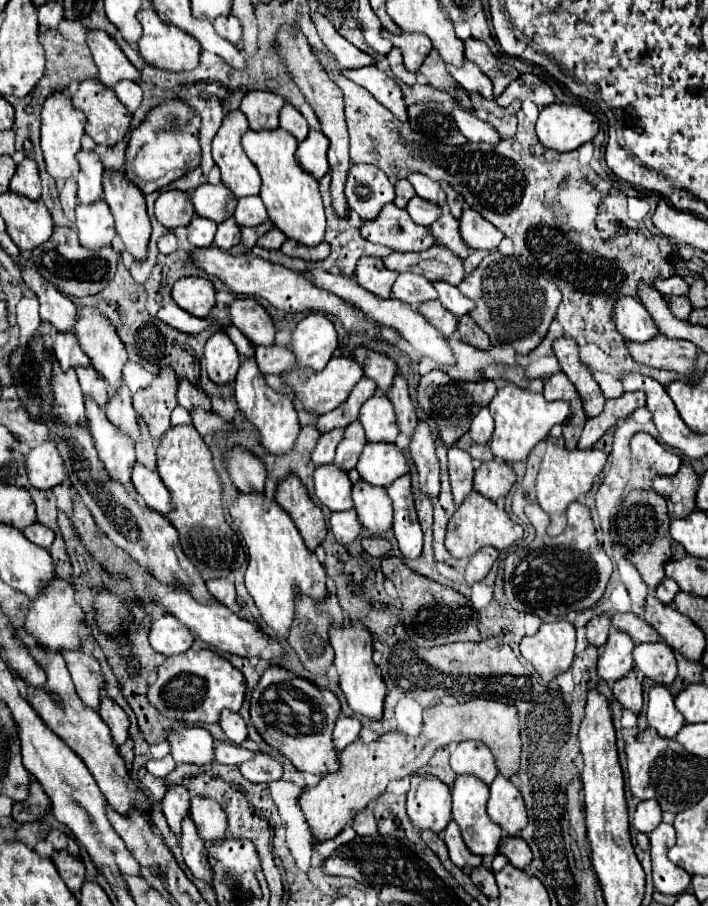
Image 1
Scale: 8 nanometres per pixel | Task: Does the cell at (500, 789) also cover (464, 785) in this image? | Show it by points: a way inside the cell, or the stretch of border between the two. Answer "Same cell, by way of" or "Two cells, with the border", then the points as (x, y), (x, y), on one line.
Two cells, with the border (490, 785), (490, 798), (486, 805), (486, 811), (489, 818), (501, 827), (504, 835)

